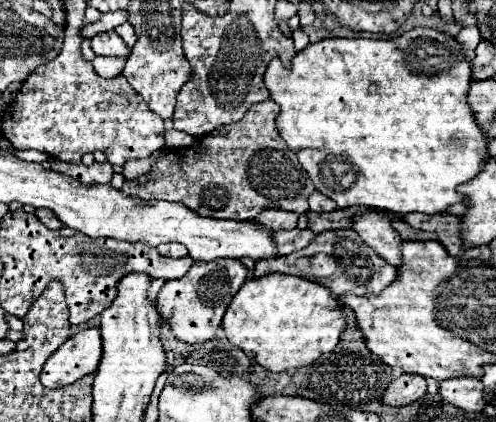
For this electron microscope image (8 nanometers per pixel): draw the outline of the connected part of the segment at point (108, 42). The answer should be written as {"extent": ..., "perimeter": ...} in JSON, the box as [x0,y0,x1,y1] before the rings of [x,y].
{"extent":[91,32,129,56],"perimeter":[[[115,32],[97,34],[91,40],[91,50],[97,56],[129,56],[129,50],[127,50],[125,42]]]}

